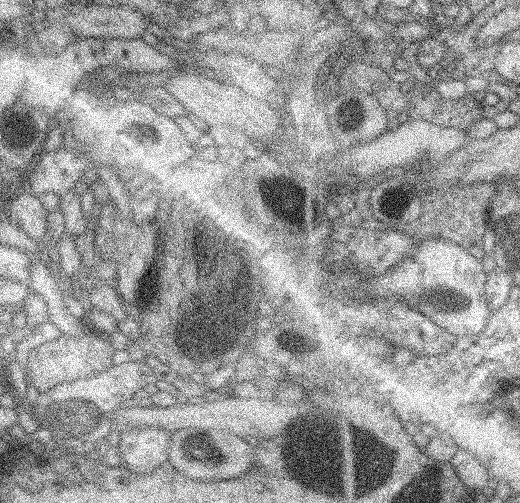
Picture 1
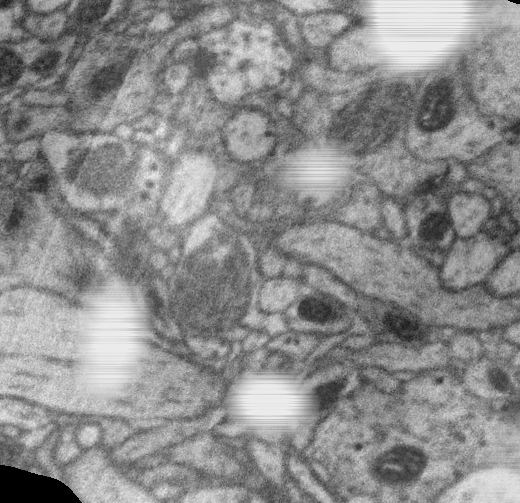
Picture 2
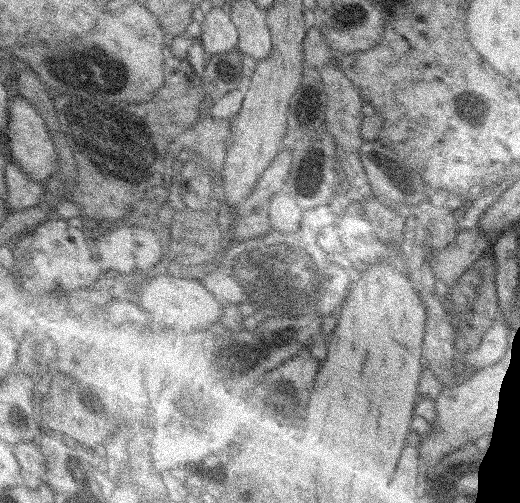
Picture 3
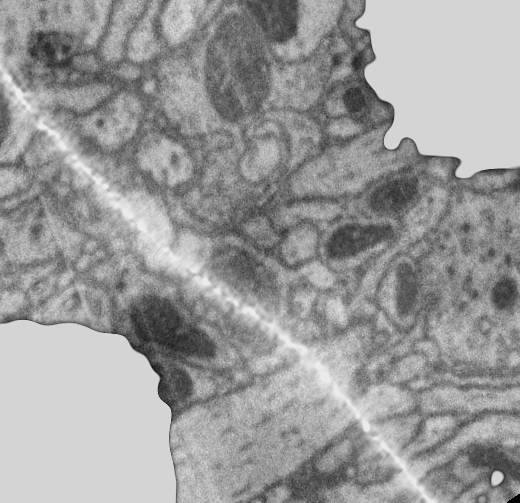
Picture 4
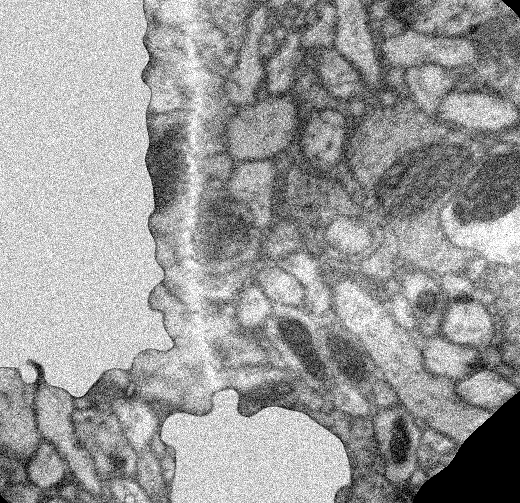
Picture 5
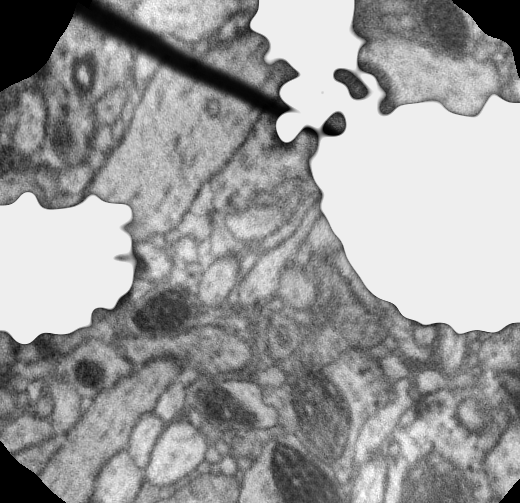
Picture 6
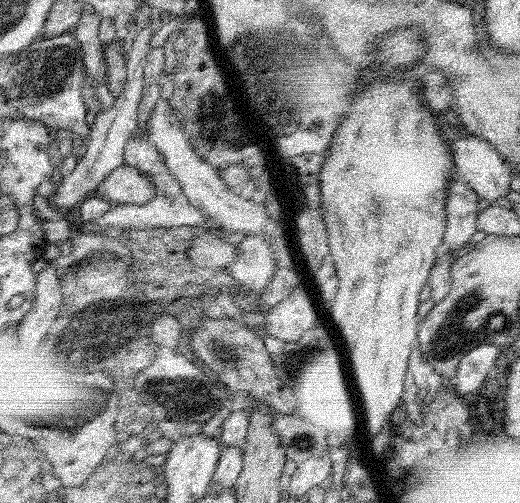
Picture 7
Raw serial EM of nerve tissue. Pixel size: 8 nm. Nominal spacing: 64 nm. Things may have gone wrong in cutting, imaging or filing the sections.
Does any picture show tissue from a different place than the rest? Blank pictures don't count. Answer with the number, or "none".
1

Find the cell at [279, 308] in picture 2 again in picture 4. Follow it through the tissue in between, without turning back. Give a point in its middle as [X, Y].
[299, 244]

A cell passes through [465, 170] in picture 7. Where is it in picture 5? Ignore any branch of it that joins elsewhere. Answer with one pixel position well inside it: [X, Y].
[55, 400]

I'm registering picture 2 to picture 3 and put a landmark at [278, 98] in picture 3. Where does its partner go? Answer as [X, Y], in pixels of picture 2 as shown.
[403, 289]

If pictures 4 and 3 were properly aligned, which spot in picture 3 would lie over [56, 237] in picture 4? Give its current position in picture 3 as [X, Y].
[107, 387]

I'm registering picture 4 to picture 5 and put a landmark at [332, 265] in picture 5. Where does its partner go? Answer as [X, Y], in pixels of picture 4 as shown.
[285, 183]

